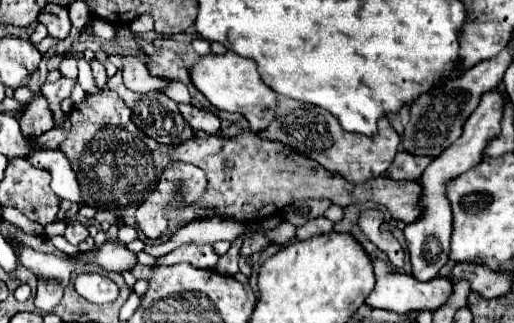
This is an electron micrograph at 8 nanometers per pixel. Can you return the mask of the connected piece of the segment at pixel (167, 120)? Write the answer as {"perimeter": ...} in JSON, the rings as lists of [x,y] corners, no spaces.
{"perimeter":[[[118,70],[112,78],[108,78],[108,88],[114,90],[126,102],[126,106],[132,110],[132,122],[136,122],[136,126],[140,126],[140,130],[144,130],[144,134],[148,134],[150,138],[156,138],[158,142],[168,142],[168,144],[180,144],[194,136],[192,128],[188,126],[188,122],[184,122],[182,114],[178,112],[178,104],[174,100],[170,100],[166,94],[162,94],[162,92],[136,94],[136,92],[128,90],[122,80],[122,70]]]}

